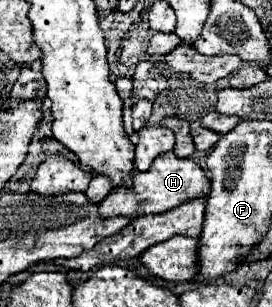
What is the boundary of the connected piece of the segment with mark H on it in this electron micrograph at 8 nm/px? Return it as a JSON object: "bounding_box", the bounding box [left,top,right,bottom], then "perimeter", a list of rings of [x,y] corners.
{"bounding_box":[100,152,210,218],"perimeter":[[[166,152],[164,156],[158,156],[152,162],[152,168],[148,172],[134,172],[134,186],[132,188],[116,188],[112,190],[102,202],[100,202],[100,216],[102,218],[114,218],[114,216],[124,216],[124,218],[140,218],[146,214],[162,214],[168,212],[188,200],[194,198],[206,198],[210,192],[210,180],[206,178],[204,170],[192,162],[192,160],[182,160],[174,152]]]}

